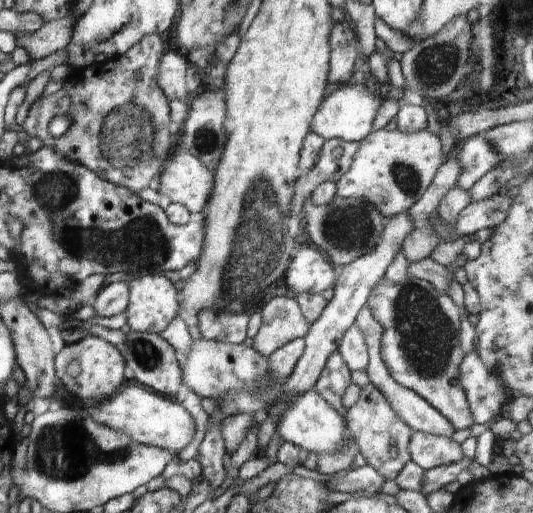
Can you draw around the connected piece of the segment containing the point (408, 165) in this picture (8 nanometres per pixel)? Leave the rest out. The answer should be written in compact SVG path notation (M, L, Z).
M388 127L382 130L370 131L352 159L350 168L337 180L338 196L354 198L373 204L374 208L386 219L401 212L406 212L426 192L438 168L444 164L441 140L438 135L424 129L406 134L398 129Z

